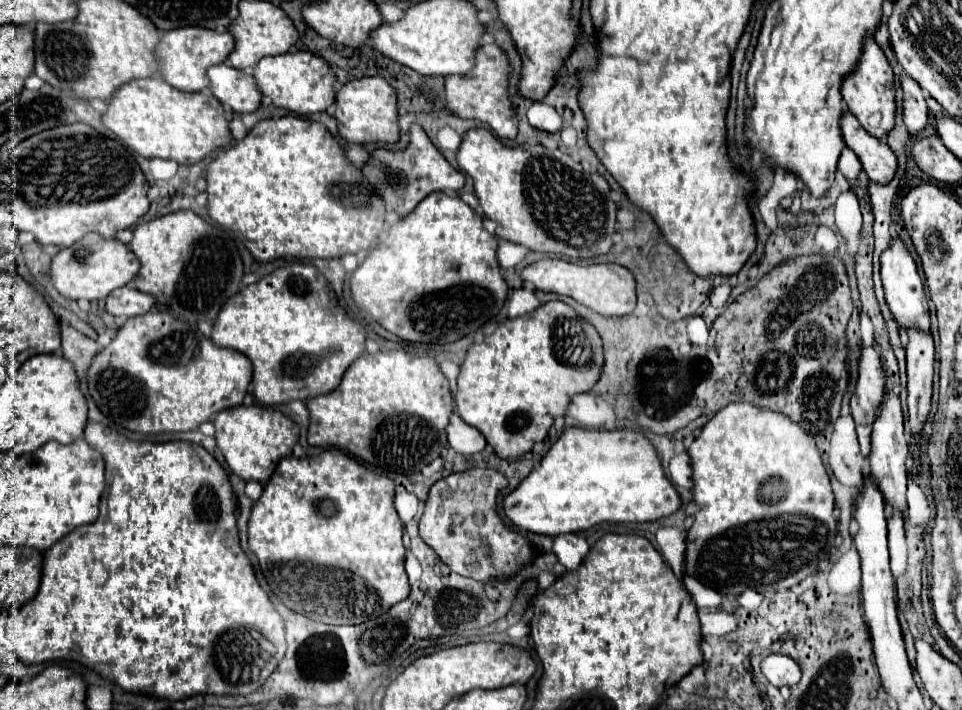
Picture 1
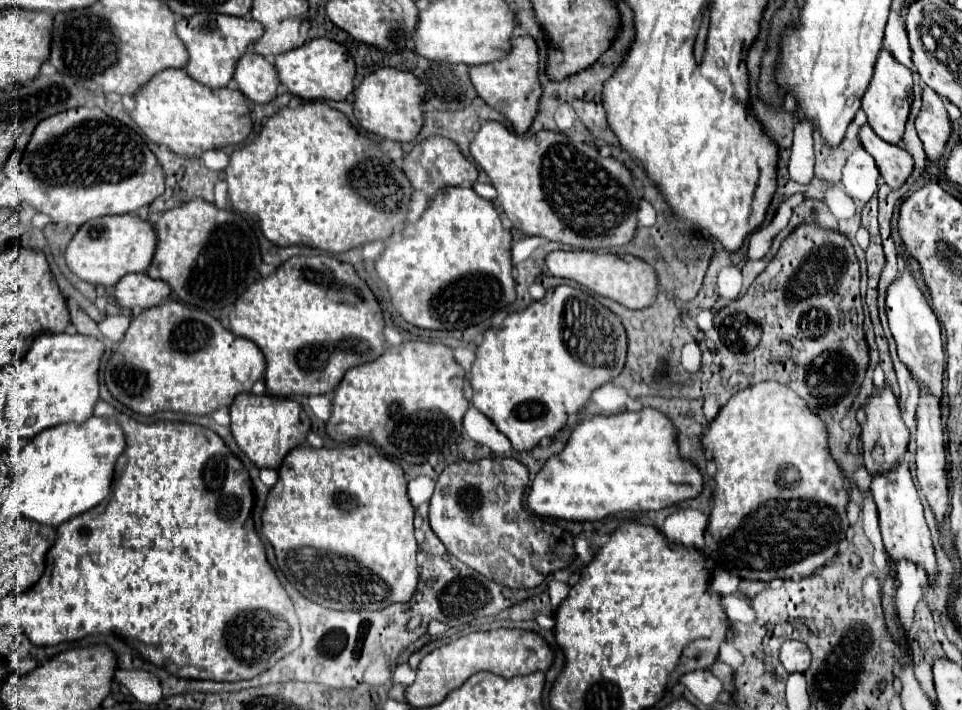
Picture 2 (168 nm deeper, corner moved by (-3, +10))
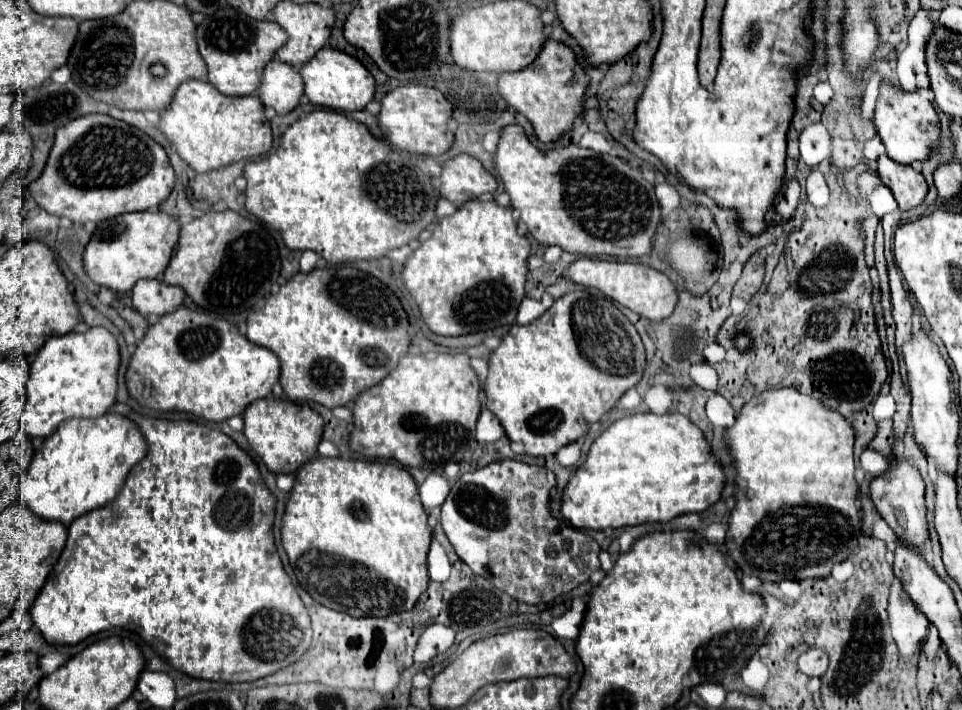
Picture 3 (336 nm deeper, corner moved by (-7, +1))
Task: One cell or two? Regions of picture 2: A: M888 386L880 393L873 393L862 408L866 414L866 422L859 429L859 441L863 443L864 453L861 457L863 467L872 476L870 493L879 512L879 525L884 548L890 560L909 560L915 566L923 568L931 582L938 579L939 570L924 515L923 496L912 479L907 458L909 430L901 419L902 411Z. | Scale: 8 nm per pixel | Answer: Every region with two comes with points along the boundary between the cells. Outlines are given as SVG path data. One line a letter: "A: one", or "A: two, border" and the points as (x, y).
A: two, border (904, 460), (886, 474), (872, 477)

